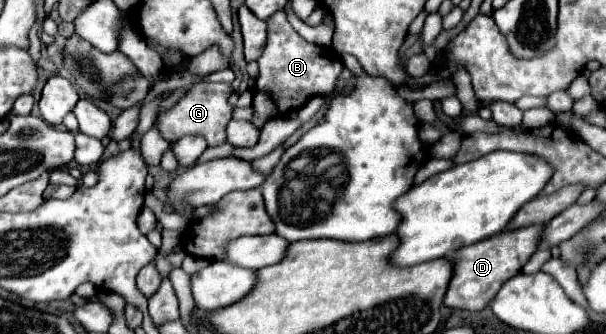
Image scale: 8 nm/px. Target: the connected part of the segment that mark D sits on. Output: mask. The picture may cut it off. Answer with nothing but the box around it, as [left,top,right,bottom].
[444,224,542,310]

